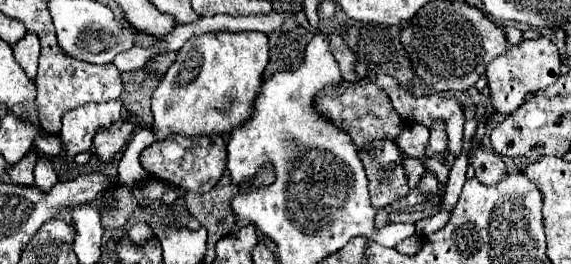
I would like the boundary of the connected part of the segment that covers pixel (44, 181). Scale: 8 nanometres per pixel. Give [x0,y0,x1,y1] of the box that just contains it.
[34,157,58,193]

